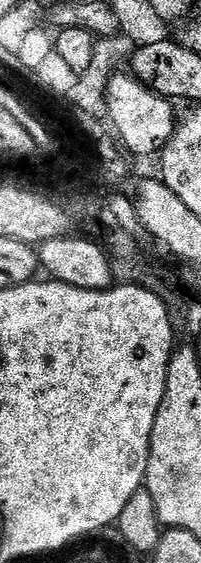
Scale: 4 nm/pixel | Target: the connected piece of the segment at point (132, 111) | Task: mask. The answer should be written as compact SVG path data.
M115 74L110 80L107 91L107 110L109 123L114 123L113 131L120 141L121 147L131 157L150 156L161 153L162 147L172 138L176 127L174 120L175 106L169 99L158 96L150 88L145 88L133 74Z

